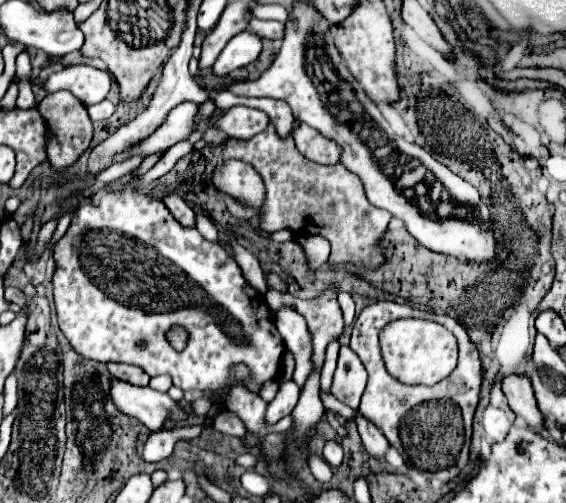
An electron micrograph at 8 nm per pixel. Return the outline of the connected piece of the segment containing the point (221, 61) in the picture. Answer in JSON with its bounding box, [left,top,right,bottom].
[212,30,262,76]

